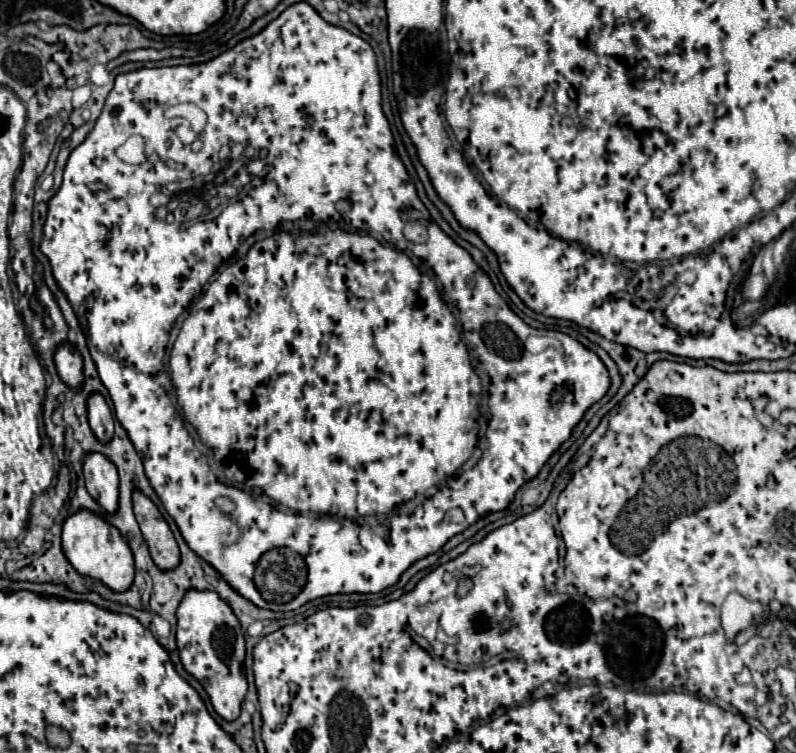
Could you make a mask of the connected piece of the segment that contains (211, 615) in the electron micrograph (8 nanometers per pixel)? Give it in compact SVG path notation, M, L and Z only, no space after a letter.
M208 590L186 592L186 596L178 606L176 616L178 616L176 644L184 670L202 684L218 716L222 716L228 722L236 720L240 716L240 704L248 690L248 682L242 672L246 646L238 618L234 616L232 608L224 600L220 600L216 592Z

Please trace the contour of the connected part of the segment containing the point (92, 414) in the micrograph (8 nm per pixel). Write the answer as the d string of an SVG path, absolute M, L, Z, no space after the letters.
M92 394L88 400L88 420L96 438L106 444L114 438L114 420L106 400L100 394Z

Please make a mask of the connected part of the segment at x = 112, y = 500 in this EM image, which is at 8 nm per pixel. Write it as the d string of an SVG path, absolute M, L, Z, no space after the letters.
M88 454L84 460L84 478L90 496L110 514L118 510L118 472L102 454Z

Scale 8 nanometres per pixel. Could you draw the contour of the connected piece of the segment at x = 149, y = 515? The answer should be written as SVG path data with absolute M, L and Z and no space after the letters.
M134 492L134 514L154 564L164 572L176 568L180 564L180 550L168 522L162 518L156 504L142 492Z

